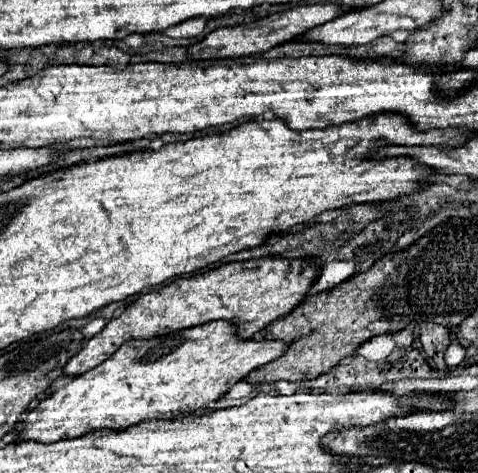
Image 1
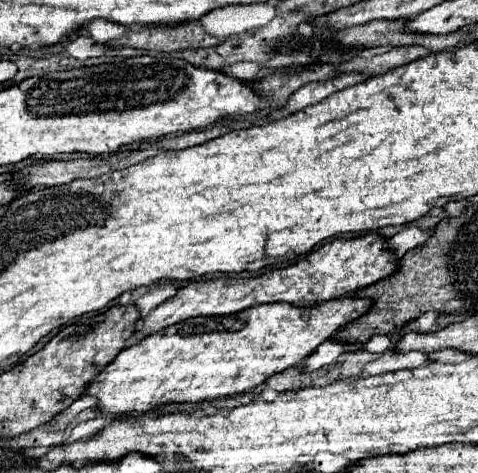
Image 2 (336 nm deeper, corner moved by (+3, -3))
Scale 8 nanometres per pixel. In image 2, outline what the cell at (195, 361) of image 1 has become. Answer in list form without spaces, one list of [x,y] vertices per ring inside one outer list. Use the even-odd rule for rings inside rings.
[[[346,296],[302,308],[276,302],[256,304],[232,316],[190,318],[122,350],[86,388],[86,394],[96,396],[100,410],[114,416],[150,412],[164,404],[212,402],[244,394],[310,356],[340,326],[360,318],[370,308],[370,298]]]

